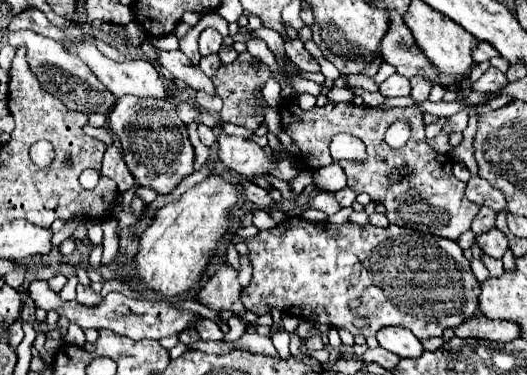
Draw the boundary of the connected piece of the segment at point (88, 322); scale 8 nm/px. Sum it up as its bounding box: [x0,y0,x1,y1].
[23,281,195,341]

